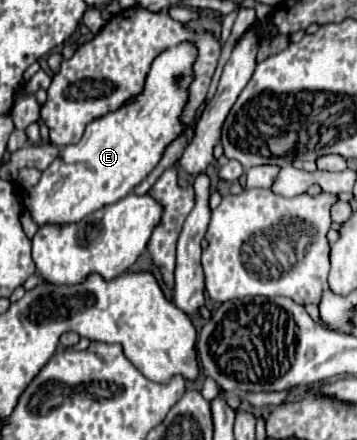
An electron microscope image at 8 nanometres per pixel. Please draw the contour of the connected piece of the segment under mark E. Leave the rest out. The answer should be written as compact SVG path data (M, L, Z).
M190 42L164 50L152 62L144 92L138 98L130 100L120 110L90 122L78 144L60 150L52 166L42 172L40 182L24 192L24 206L38 226L80 222L94 210L130 194L132 188L154 170L164 148L184 130L180 114L188 100L186 88L192 80L194 60L196 48Z

